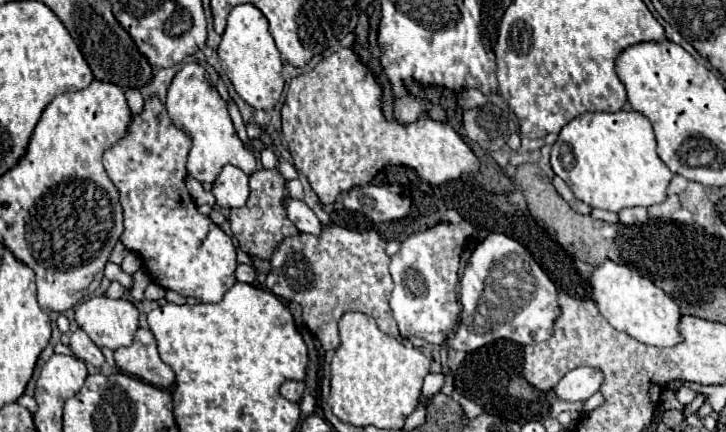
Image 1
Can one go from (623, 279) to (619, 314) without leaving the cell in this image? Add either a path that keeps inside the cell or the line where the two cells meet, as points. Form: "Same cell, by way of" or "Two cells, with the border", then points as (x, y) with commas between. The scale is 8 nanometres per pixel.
Same cell, by way of (621, 297)

